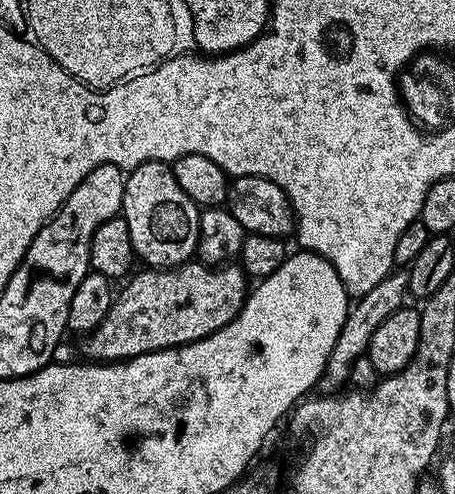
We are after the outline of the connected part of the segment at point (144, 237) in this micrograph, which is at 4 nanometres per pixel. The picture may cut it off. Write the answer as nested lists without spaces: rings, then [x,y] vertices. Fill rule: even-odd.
[[[148,160],[127,173],[124,182],[122,214],[130,226],[132,251],[153,268],[177,268],[196,256],[201,209],[178,186],[171,167],[158,160]]]

